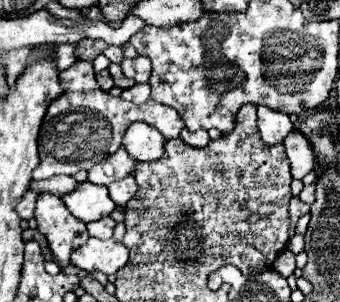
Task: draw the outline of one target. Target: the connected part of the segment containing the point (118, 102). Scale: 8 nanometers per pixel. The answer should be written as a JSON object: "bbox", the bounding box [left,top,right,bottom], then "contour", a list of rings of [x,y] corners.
{"bbox":[32,60,184,180],"contour":[[[76,60],[68,70],[58,74],[58,80],[64,92],[46,110],[38,136],[40,164],[32,172],[34,180],[44,180],[56,174],[72,176],[80,170],[90,170],[94,164],[98,164],[120,148],[122,136],[132,122],[146,122],[158,128],[166,138],[178,138],[180,130],[184,128],[184,120],[170,106],[158,104],[154,100],[136,106],[104,92],[94,78],[94,68],[90,62]]]}

